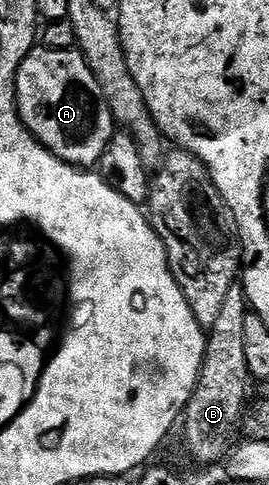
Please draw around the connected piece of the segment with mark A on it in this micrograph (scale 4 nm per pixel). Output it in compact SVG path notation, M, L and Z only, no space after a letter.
M37 47L21 63L17 71L17 104L19 118L34 137L57 159L77 169L90 170L98 166L112 137L117 132L117 122L109 103L101 91L101 83L93 75L83 54L75 49L44 49Z

